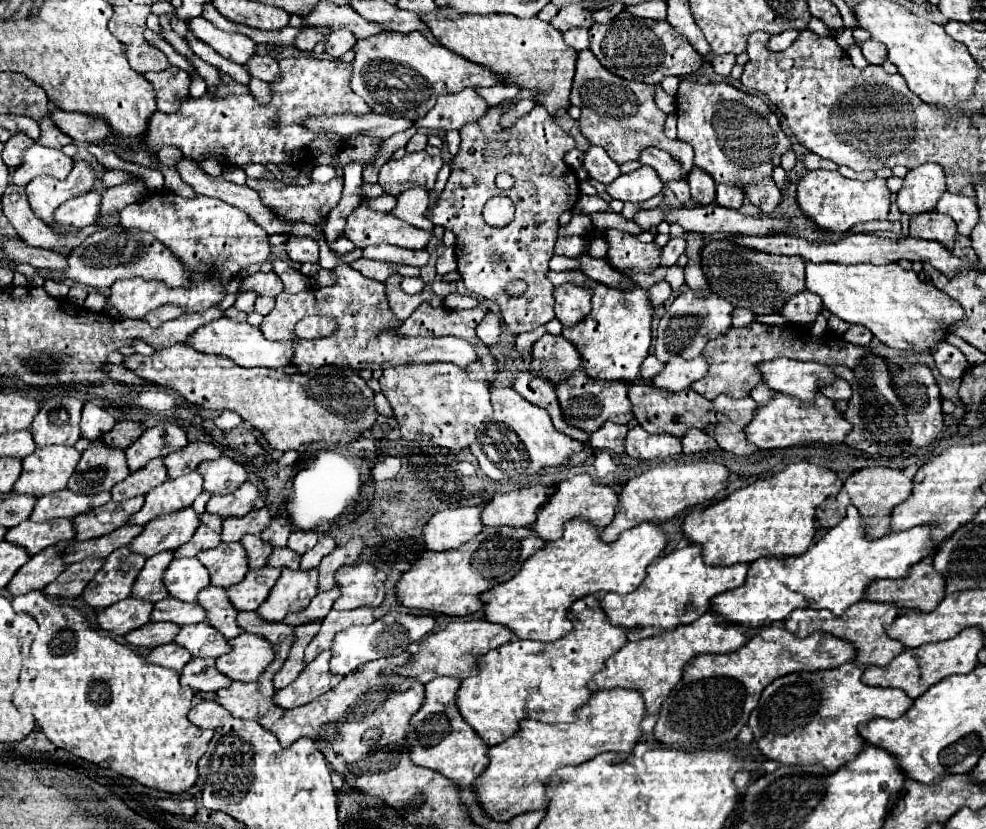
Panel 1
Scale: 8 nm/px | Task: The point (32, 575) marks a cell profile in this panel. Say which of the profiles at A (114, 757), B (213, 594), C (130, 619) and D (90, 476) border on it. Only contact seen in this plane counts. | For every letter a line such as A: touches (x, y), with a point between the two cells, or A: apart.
A: touches (27, 592)
B: apart
C: apart
D: apart

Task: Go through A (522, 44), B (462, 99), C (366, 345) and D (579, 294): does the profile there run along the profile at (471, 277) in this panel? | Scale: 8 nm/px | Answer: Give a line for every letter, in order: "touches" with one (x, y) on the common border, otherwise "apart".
A: touches (545, 109)
B: touches (478, 121)
C: apart
D: touches (553, 301)

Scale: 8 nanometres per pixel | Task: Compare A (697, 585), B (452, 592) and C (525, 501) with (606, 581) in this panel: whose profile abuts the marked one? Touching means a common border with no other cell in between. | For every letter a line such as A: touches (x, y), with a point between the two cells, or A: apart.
A: touches (637, 586)
B: touches (510, 579)
C: apart

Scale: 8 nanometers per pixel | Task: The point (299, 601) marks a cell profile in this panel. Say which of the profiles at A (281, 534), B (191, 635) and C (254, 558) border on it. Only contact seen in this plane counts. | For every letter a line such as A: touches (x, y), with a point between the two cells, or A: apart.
A: apart
B: apart
C: apart

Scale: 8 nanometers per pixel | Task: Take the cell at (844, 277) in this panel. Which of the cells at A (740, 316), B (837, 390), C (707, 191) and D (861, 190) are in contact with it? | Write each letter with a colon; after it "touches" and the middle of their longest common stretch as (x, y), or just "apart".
A: apart
B: apart
C: apart
D: apart

